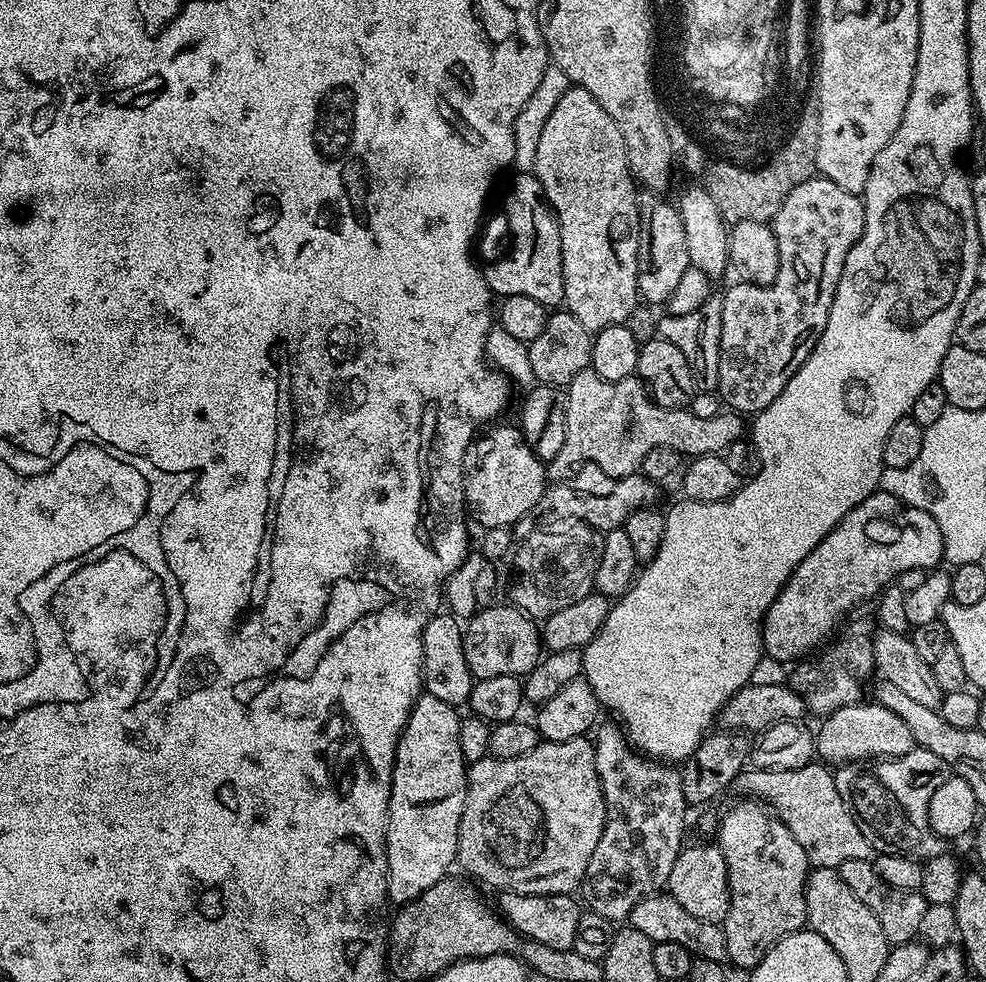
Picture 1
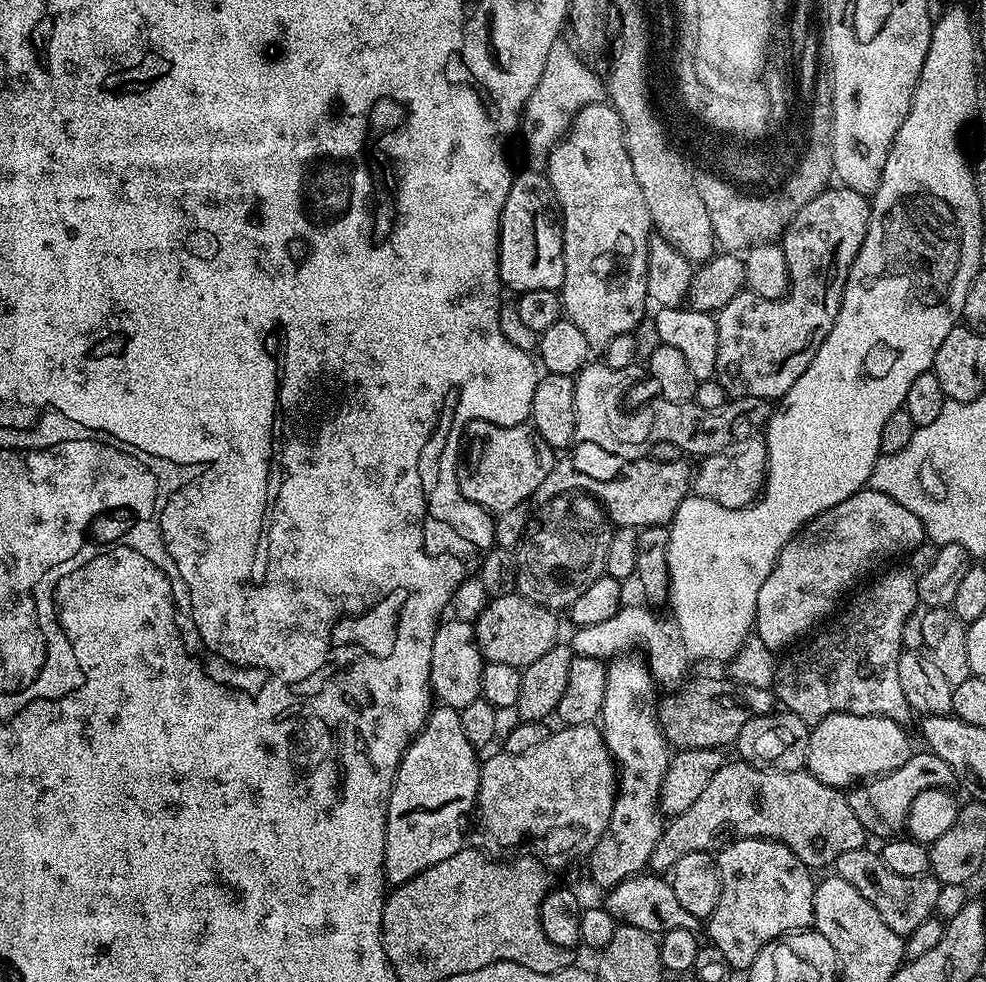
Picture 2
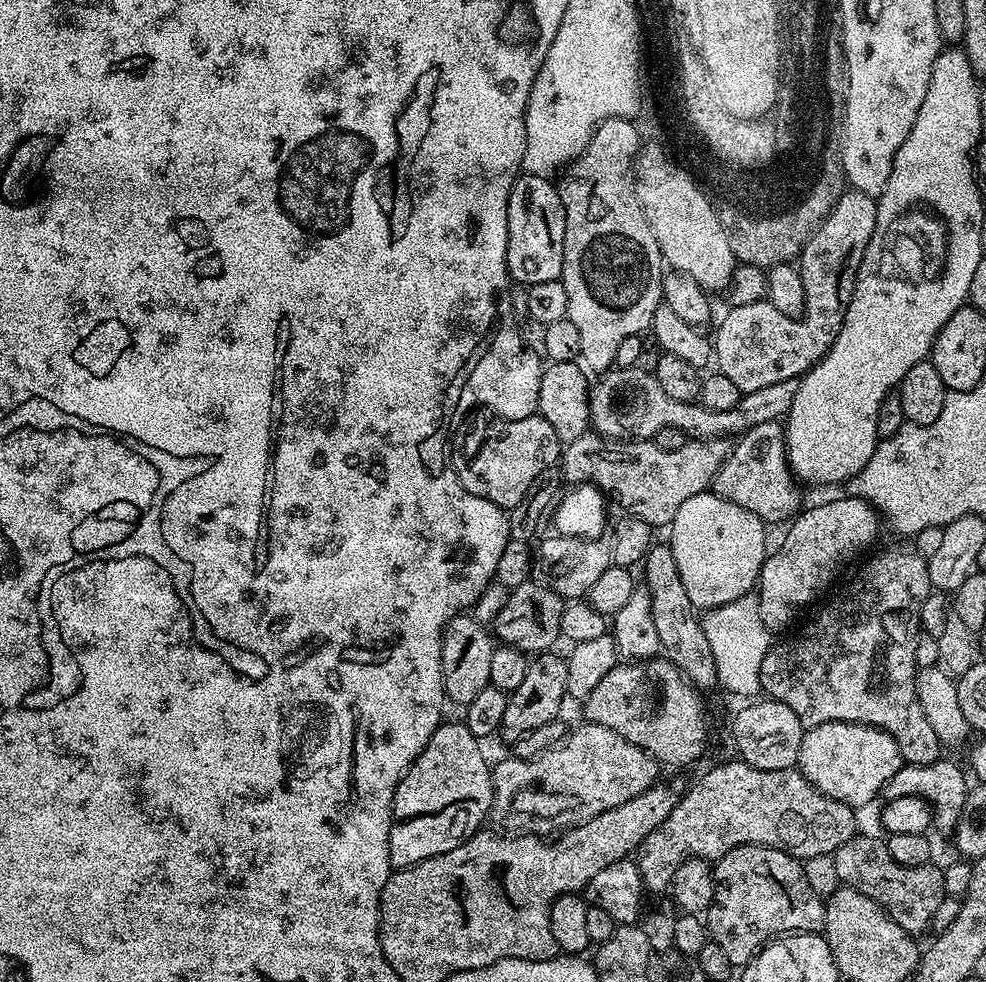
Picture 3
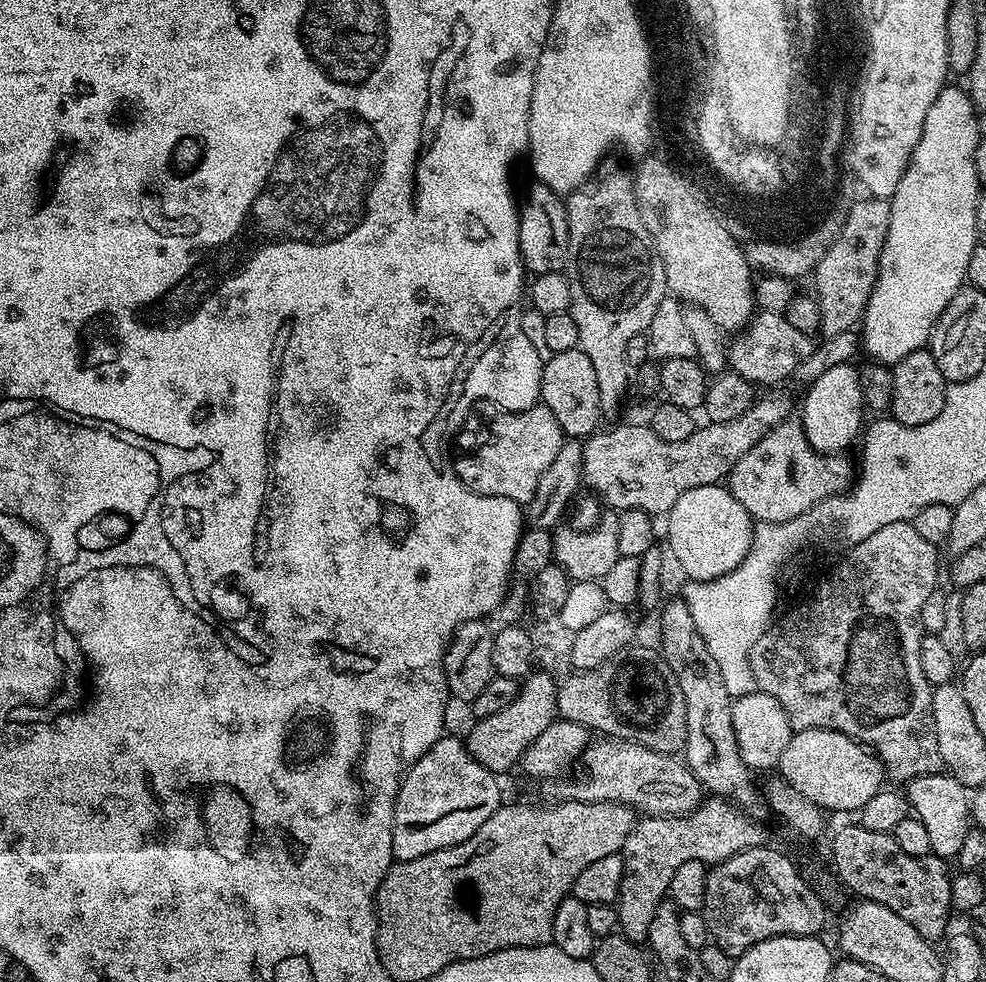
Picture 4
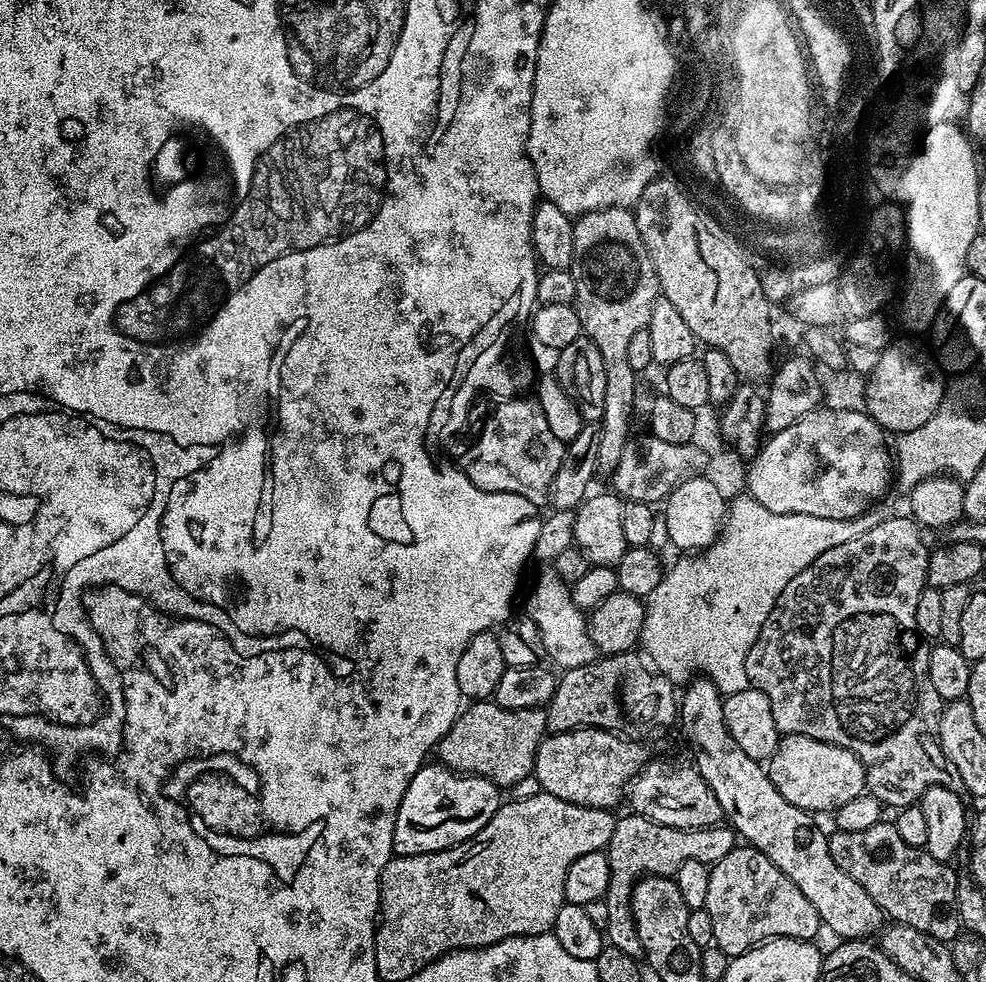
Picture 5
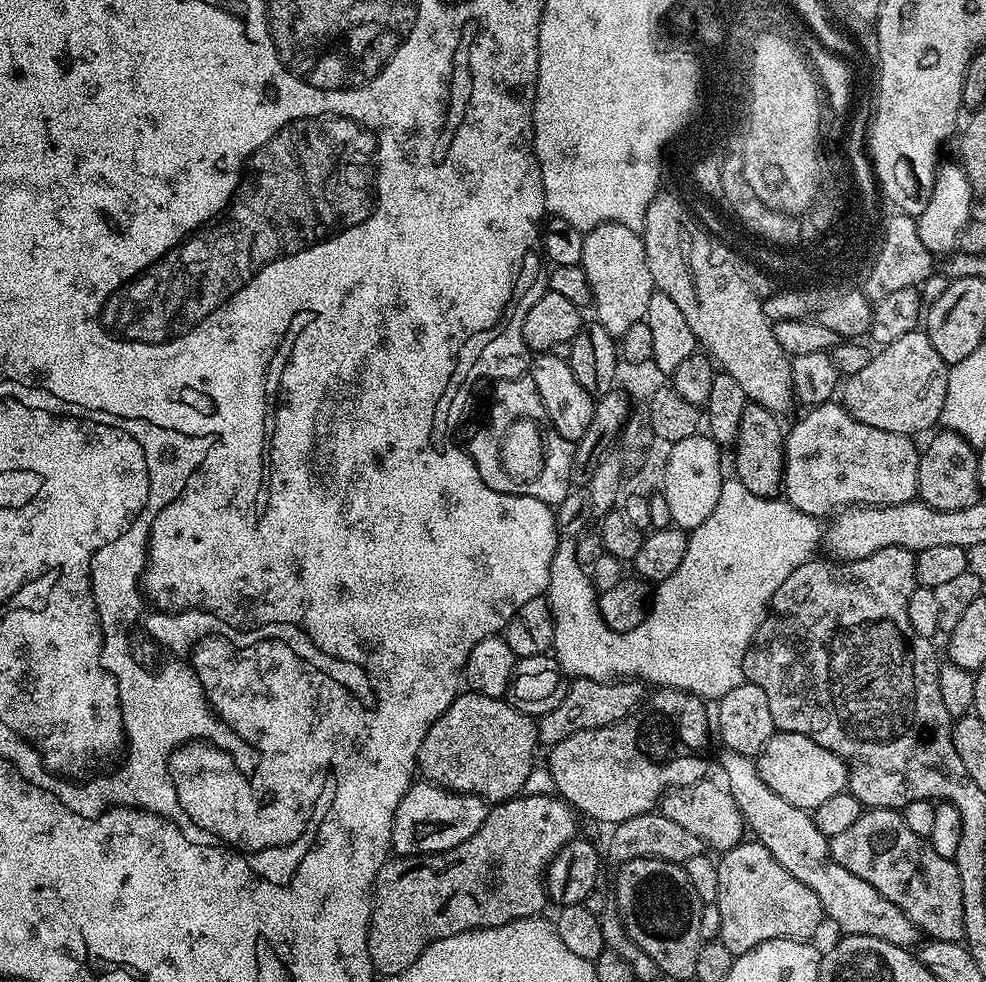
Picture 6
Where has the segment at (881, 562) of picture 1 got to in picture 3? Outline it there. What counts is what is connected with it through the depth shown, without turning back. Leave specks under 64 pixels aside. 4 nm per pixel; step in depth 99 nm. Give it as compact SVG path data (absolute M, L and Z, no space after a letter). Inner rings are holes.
M845 494L841 500L828 500L825 504L806 508L787 525L789 528L784 541L777 546L776 552L769 551L765 555L764 564L760 567L758 581L760 613L762 622L772 634L776 634L783 624L788 624L795 618L796 608L804 608L807 604L814 603L835 582L843 564L850 563L859 552L867 553L869 551L867 548L875 542L876 535L880 532L880 524L882 525L880 514L861 496Z

